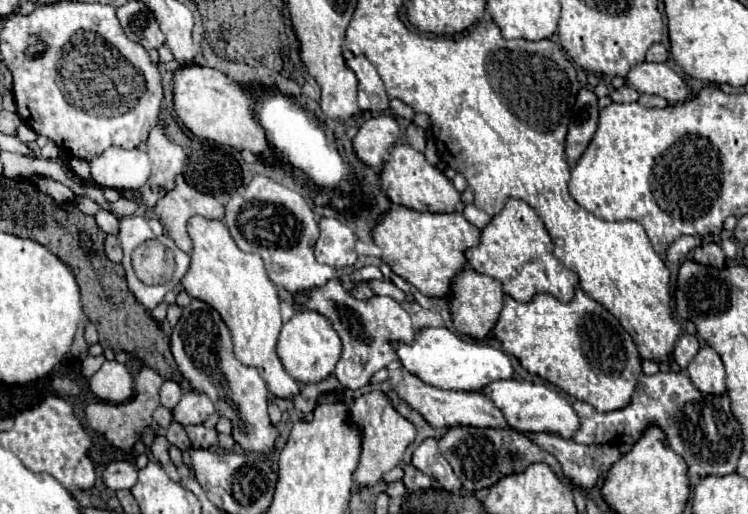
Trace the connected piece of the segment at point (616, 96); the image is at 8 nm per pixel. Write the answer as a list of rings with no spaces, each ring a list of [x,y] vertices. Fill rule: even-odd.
[[[619,87],[619,89],[615,89],[611,93],[611,99],[615,103],[633,103],[633,101],[639,99],[639,93],[635,89],[631,89],[631,87]]]

